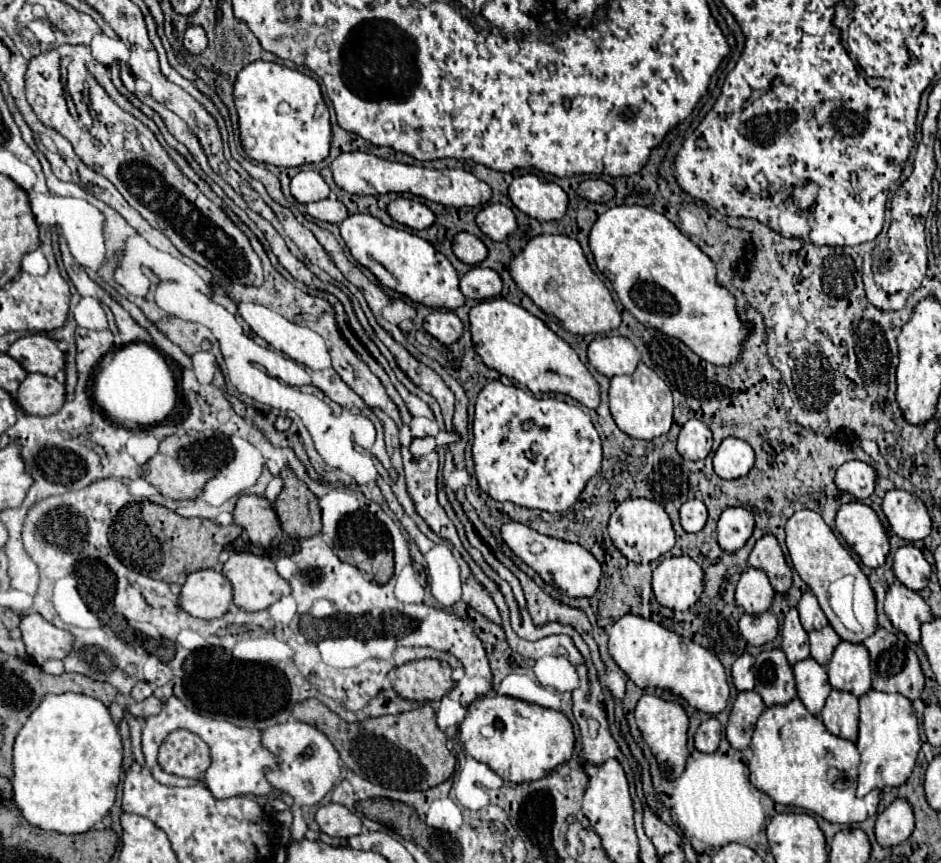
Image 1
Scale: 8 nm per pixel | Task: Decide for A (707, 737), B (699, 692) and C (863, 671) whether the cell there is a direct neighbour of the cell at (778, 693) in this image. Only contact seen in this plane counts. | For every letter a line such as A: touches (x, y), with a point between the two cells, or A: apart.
A: apart
B: apart
C: apart

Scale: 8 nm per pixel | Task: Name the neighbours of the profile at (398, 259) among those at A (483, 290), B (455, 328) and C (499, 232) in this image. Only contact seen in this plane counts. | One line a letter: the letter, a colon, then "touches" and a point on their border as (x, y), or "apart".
A: touches (459, 289)
B: touches (441, 309)
C: apart

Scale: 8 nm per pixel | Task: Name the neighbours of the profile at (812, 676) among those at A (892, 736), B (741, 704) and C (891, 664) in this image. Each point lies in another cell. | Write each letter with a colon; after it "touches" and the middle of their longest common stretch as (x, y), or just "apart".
A: apart
B: apart
C: apart

